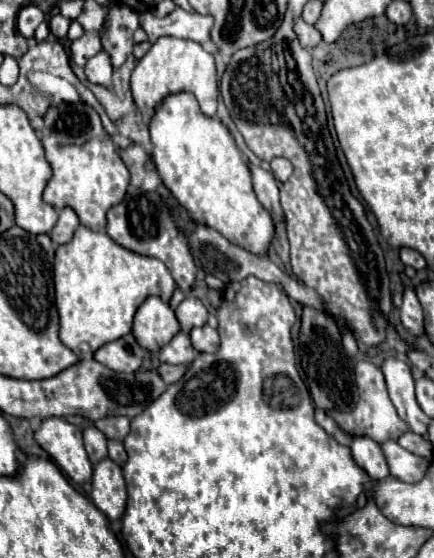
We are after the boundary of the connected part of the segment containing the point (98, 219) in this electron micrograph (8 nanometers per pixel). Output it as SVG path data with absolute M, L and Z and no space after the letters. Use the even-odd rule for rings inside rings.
M86 103L54 105L48 109L48 113L44 117L44 129L40 131L40 139L44 145L46 161L52 167L52 179L48 181L44 195L42 195L44 201L48 205L52 205L54 209L72 207L82 225L90 227L92 231L104 231L106 229L106 213L110 207L114 207L116 203L120 203L124 199L126 187L130 183L130 175L128 175L124 161L116 153L116 147L114 147L110 135L104 131L98 113L92 107L88 107Z

